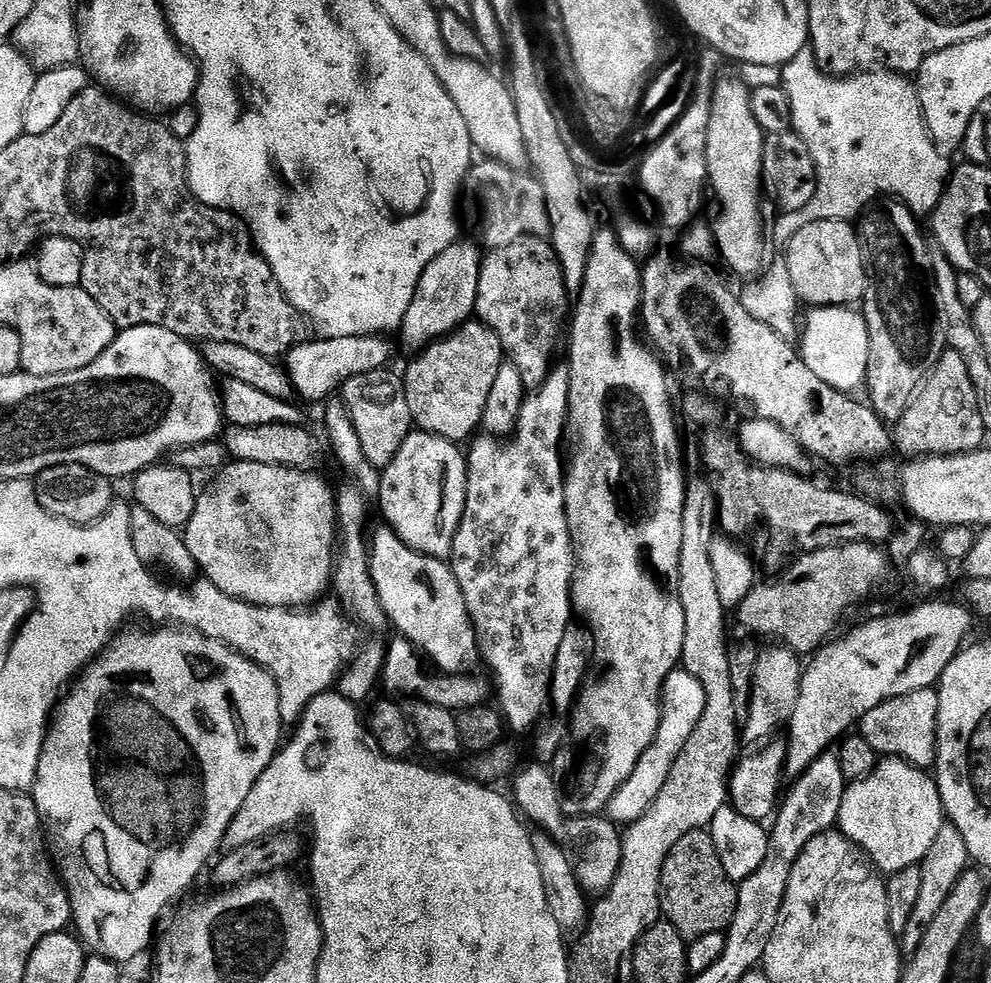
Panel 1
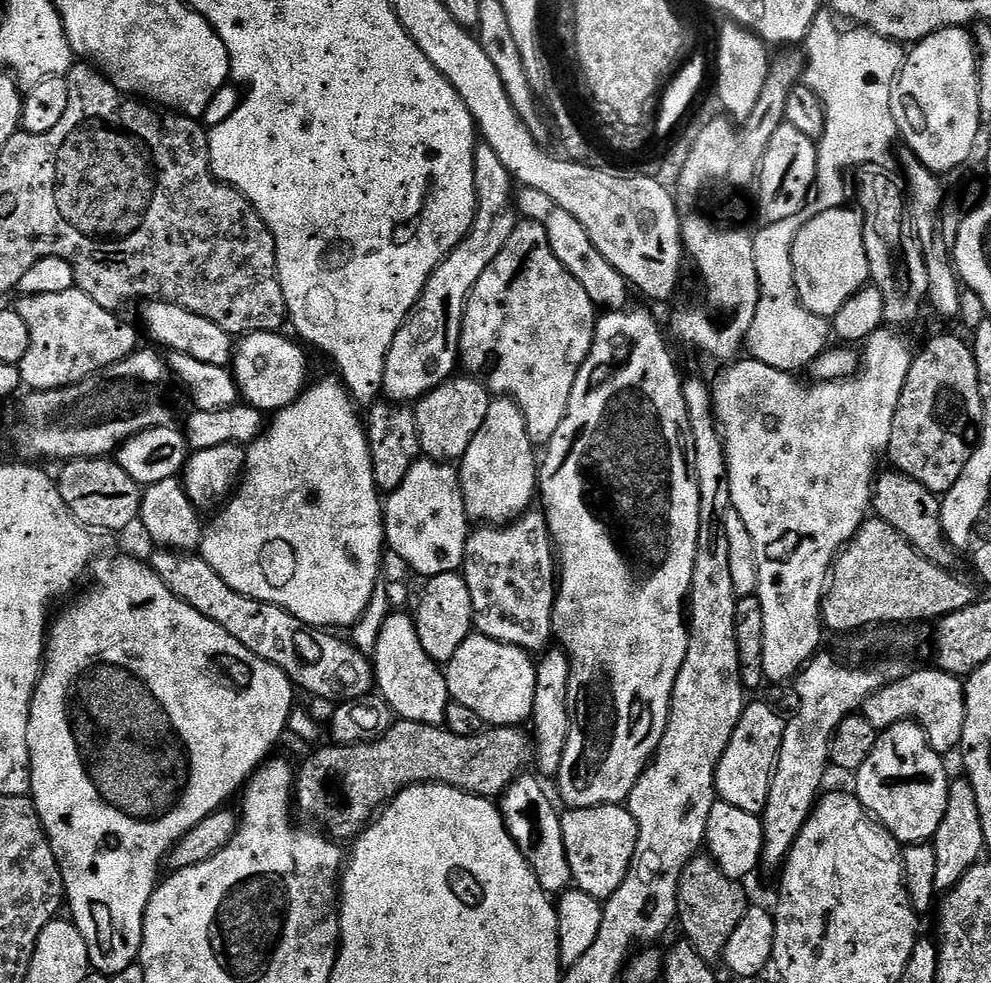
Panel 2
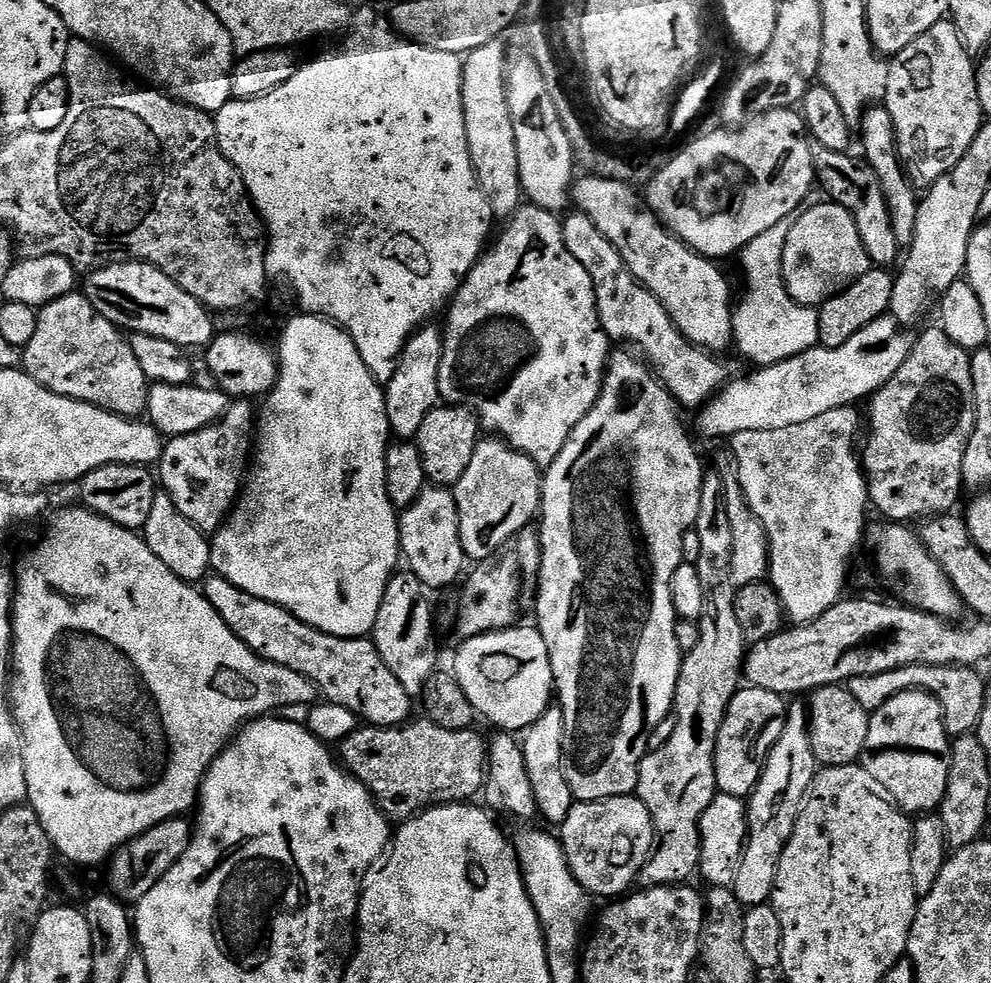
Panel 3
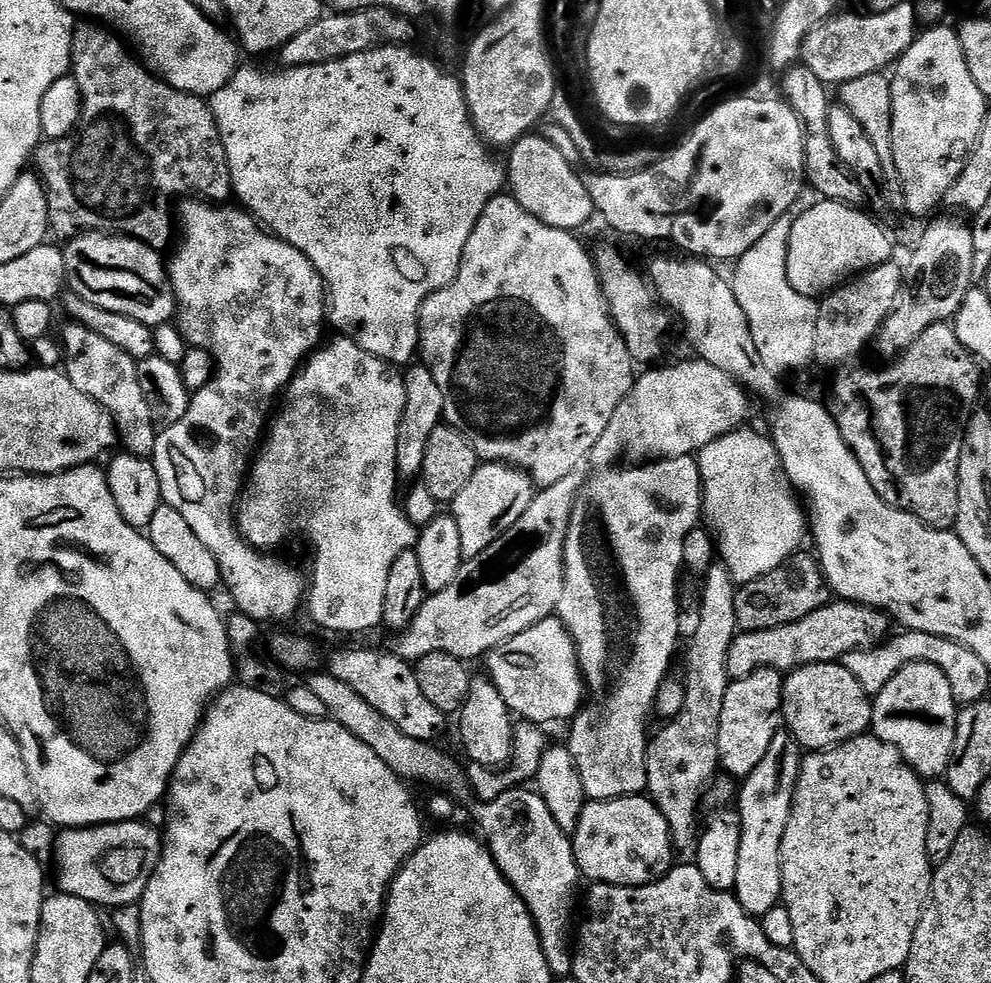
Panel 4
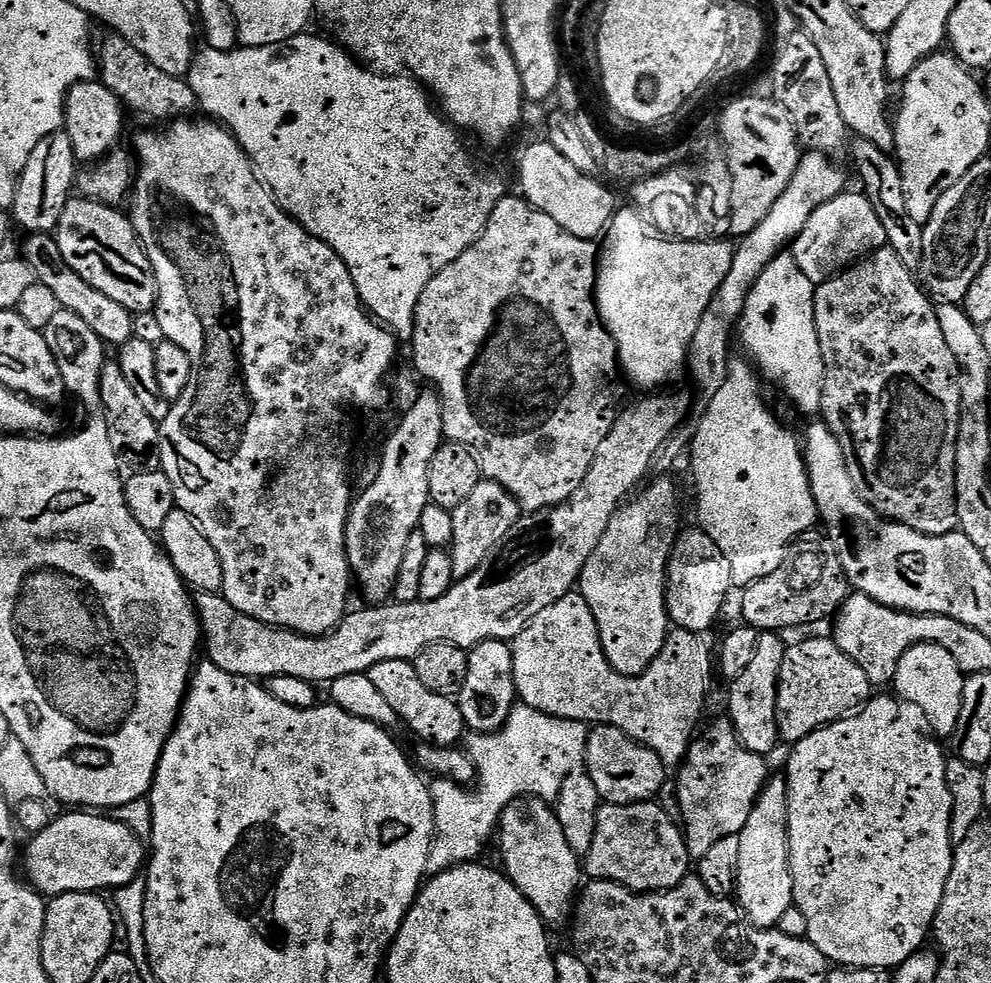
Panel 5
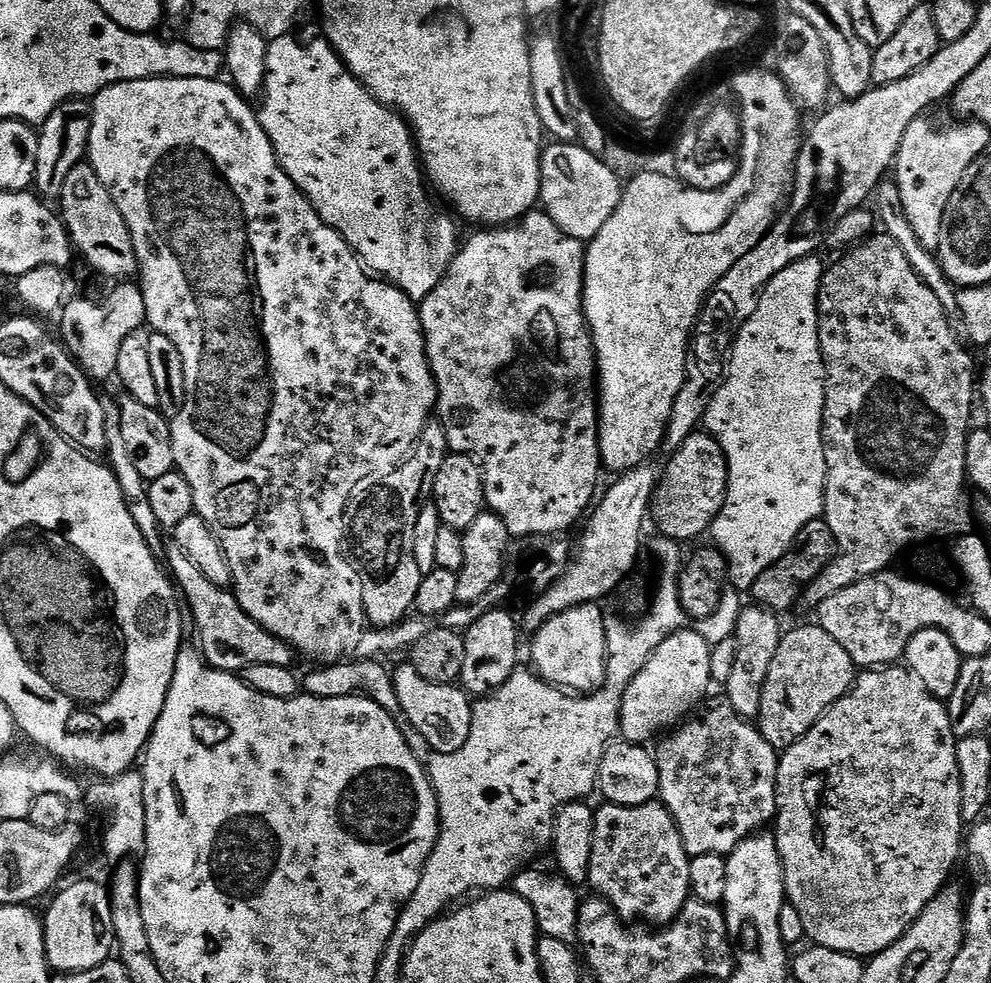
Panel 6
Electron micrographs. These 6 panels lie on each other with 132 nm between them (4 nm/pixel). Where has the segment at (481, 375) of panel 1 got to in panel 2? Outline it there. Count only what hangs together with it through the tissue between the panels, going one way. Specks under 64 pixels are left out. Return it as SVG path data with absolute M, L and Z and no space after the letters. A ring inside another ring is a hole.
M467 374L453 375L442 386L430 390L420 400L415 401L414 411L416 413L416 425L418 426L418 442L420 451L427 459L437 460L440 464L459 462L470 447L470 442L482 427L486 419L486 412L490 401L490 393L479 379Z

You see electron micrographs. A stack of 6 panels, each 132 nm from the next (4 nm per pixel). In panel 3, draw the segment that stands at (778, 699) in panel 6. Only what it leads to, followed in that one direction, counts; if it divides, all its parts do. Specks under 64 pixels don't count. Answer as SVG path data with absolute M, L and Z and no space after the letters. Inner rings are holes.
M839 684L816 689L815 692L811 693L810 700L812 700L812 704L810 703L808 708L808 733L812 739L812 749L816 755L817 765L837 768L857 763L864 755L866 734L870 734L869 712L858 702L858 698L854 698L854 694L850 694L847 686Z

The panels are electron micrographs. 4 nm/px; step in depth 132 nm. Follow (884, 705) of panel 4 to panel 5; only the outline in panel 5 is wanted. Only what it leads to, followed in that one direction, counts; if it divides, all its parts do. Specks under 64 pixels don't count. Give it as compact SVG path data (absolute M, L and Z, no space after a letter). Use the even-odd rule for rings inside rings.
M915 644L902 654L898 662L894 692L905 705L913 704L928 719L928 724L937 732L937 737L948 738L956 729L965 679L965 673L961 672L958 662L954 662L952 655L942 650L942 646Z

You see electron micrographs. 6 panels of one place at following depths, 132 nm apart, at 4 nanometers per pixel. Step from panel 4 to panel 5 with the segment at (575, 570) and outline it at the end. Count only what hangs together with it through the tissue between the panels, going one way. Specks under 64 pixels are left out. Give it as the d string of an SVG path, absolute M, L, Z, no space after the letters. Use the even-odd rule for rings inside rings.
M656 480L646 488L613 514L612 521L606 526L606 532L602 534L594 554L590 554L586 566L580 571L578 581L578 591L586 598L594 614L602 650L612 669L624 676L639 676L652 665L652 660L658 658L664 648L664 639L670 631L667 606L664 602L668 561L682 531L680 496L676 493L675 486L668 480ZM596 726L589 731L584 754L584 768L598 786L598 794L605 804L643 804L656 798L664 784L666 769L657 752L643 748L617 728Z

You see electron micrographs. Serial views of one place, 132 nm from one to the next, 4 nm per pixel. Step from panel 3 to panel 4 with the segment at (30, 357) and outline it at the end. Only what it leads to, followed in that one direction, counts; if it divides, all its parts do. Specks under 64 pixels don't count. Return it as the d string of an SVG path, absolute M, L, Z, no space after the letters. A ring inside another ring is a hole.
M68 322L60 340L68 351L66 374L70 382L74 382L82 394L94 398L94 402L110 413L122 448L124 444L123 451L129 456L151 457L156 445L158 425L146 402L146 394L142 394L142 382L138 382L138 361L126 354L126 350L114 346L114 342L102 338L102 334L94 334L94 330L75 322Z

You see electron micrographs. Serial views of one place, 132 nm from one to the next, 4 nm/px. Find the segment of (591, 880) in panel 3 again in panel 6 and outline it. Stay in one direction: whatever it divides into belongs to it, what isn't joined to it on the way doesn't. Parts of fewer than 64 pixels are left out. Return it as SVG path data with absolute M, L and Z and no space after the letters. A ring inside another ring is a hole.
M653 802L643 804L642 806L618 806L617 804L601 803L601 808L595 809L594 818L594 850L590 850L590 874L588 875L588 884L591 891L597 896L603 896L608 900L614 910L625 922L643 922L648 926L663 926L672 923L672 920L682 910L682 906L690 898L692 887L690 886L690 857L686 846L682 846L682 834L674 822L674 818L664 807L663 803Z

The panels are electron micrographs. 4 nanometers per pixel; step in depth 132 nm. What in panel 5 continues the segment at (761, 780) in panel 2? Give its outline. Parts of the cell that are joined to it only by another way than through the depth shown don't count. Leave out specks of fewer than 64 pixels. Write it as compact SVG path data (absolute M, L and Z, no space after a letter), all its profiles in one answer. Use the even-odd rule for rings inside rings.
M760 632L756 637L756 645L754 646L754 654L750 658L750 663L746 666L746 670L742 670L742 674L738 674L738 678L731 681L728 692L728 713L727 719L732 725L732 731L735 732L737 739L740 740L742 746L746 750L758 754L762 757L769 755L775 744L778 744L778 733L776 731L776 686L780 677L780 667L784 661L785 641L780 641L781 637L774 632Z

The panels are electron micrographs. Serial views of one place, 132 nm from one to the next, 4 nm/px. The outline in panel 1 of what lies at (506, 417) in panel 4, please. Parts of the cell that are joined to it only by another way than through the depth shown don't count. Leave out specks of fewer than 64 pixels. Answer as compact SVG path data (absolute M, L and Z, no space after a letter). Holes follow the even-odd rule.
M540 238L516 240L484 256L475 310L479 323L498 334L528 390L539 389L548 380L554 368L552 355L556 352L560 331L563 328L565 331L570 316L570 288L564 283L560 260L547 239L536 239Z

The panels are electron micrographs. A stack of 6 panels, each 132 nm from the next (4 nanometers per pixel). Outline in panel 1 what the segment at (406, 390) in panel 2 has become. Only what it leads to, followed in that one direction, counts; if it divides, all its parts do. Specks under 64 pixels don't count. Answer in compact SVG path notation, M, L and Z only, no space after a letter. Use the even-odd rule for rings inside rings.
M457 242L442 250L442 254L438 254L438 258L434 258L434 262L422 270L414 302L410 302L410 310L406 310L406 318L398 329L398 336L404 339L406 347L423 350L451 336L461 324L473 319L480 267L483 264L484 256L478 245Z

